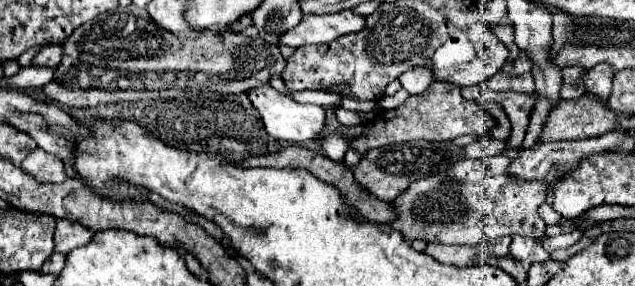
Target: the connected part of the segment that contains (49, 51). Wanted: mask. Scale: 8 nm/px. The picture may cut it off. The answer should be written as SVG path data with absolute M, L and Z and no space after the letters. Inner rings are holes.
M44 46L44 50L40 50L34 60L32 66L58 66L62 60L62 46Z

